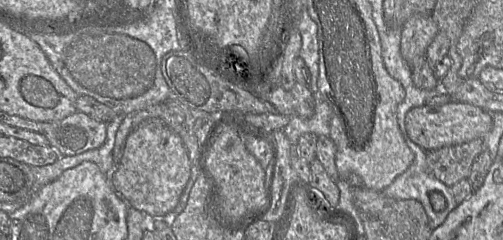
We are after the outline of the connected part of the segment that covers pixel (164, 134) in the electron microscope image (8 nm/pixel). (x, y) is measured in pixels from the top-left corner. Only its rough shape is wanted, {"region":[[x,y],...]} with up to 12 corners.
{"region":[[159,119],[128,136],[112,174],[127,206],[163,218],[190,177]]}

